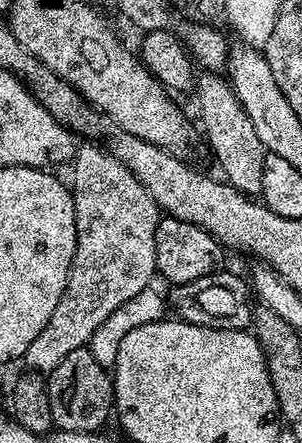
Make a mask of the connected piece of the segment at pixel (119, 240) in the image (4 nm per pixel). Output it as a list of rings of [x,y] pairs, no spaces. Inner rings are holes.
[[[81,145],[74,155],[74,167],[70,189],[74,204],[74,220],[76,221],[76,251],[72,267],[66,280],[66,288],[62,292],[62,300],[58,300],[58,308],[54,308],[54,316],[46,320],[46,328],[38,332],[38,340],[26,348],[22,359],[23,365],[32,372],[45,376],[51,374],[70,352],[85,349],[91,343],[94,332],[110,320],[110,316],[126,304],[126,300],[134,300],[138,292],[149,289],[153,285],[152,277],[157,277],[156,269],[156,225],[162,217],[162,211],[156,201],[146,192],[140,181],[134,176],[126,164],[122,164],[113,156],[111,149],[100,146]]]

